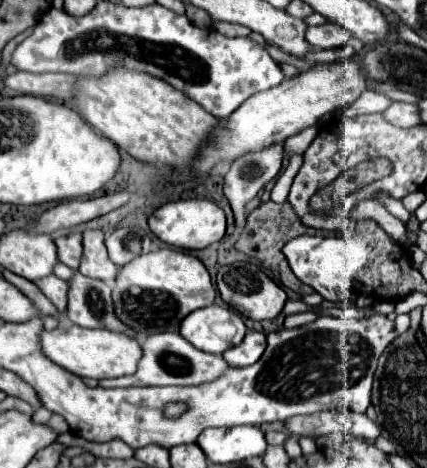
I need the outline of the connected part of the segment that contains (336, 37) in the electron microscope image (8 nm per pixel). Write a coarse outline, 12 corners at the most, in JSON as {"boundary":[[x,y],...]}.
{"boundary":[[331,21],[307,29],[317,49],[343,47],[351,39]]}

